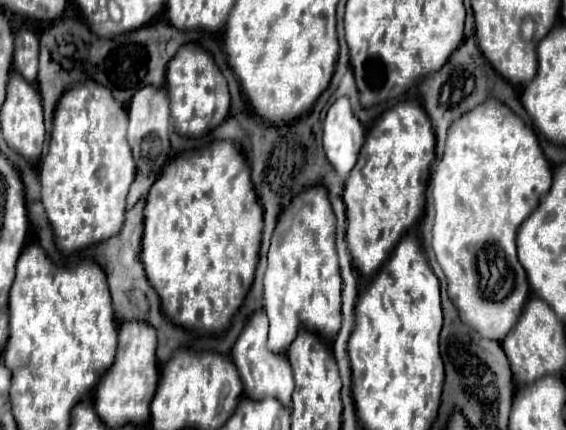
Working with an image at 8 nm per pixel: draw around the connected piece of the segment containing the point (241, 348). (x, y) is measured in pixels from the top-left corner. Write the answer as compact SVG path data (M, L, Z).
M259 310L255 312L247 326L243 328L241 336L237 338L233 350L231 350L231 358L233 364L237 366L241 380L243 380L243 394L247 398L253 400L261 400L261 398L275 398L281 402L281 406L291 408L291 394L293 394L293 370L289 366L289 360L285 358L285 354L273 354L267 348L267 330L269 330L269 322L265 318L265 312Z

